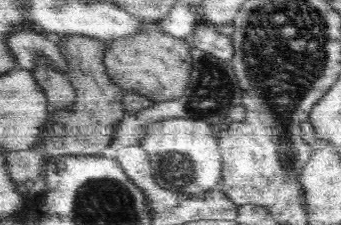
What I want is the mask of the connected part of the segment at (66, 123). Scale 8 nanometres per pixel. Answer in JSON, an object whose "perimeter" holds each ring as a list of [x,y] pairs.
{"perimeter":[[[65,35],[59,44],[68,62],[66,75],[76,93],[75,103],[49,113],[45,126],[43,151],[46,157],[67,157],[70,154],[101,157],[105,147],[114,141],[115,129],[123,119],[122,99],[125,91],[110,83],[104,65],[105,42],[85,36]]]}

